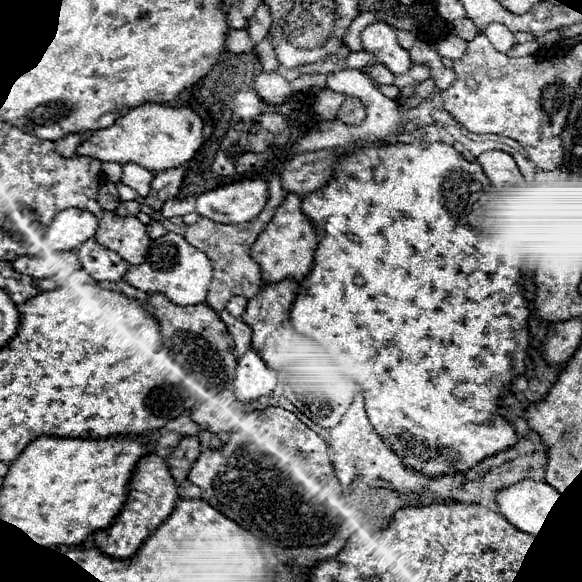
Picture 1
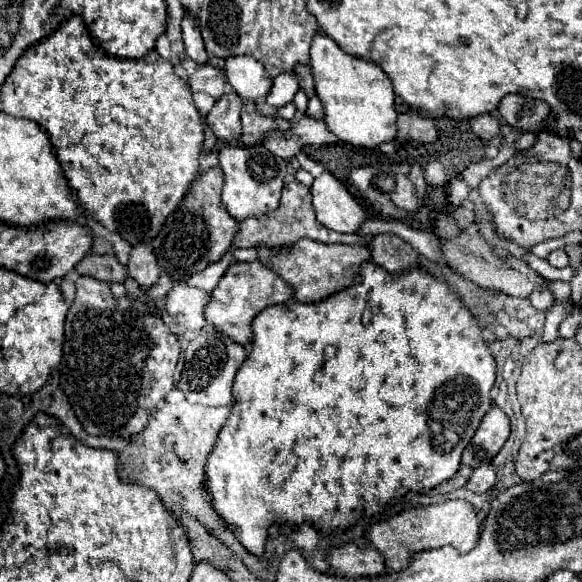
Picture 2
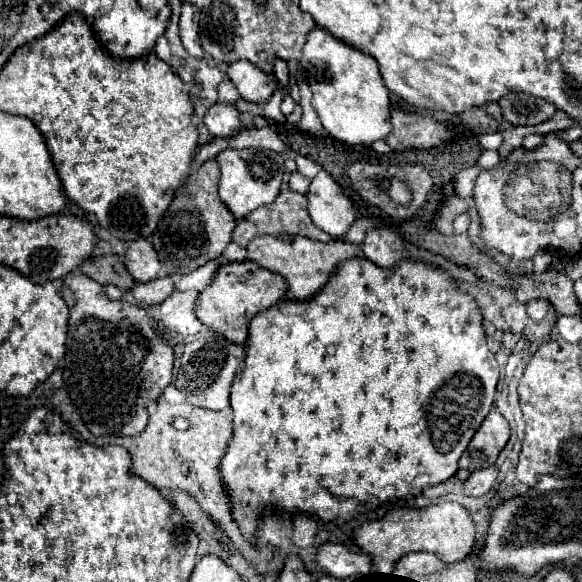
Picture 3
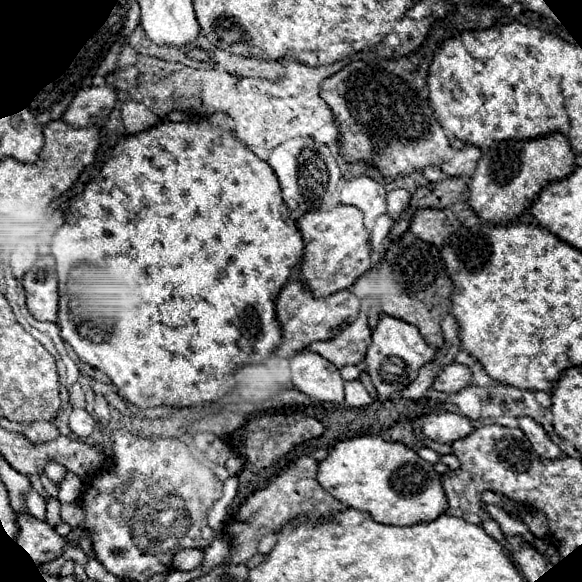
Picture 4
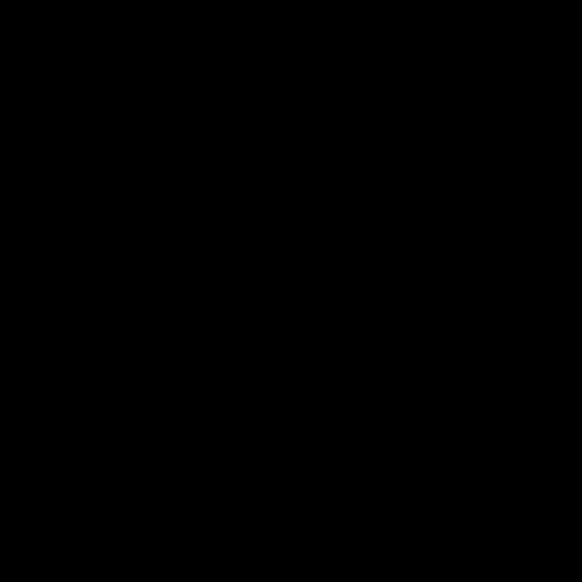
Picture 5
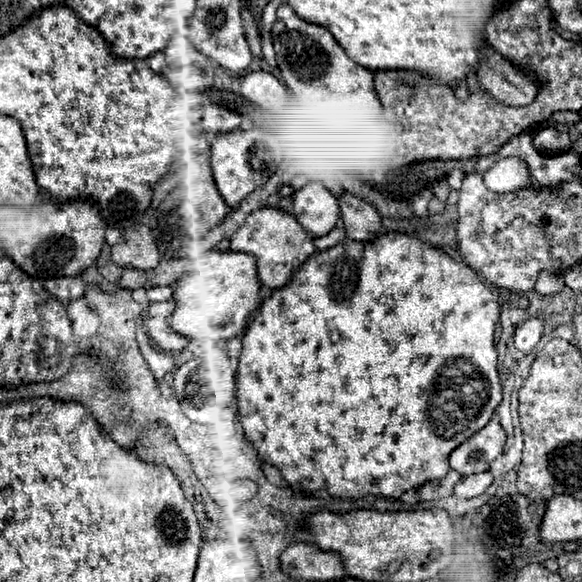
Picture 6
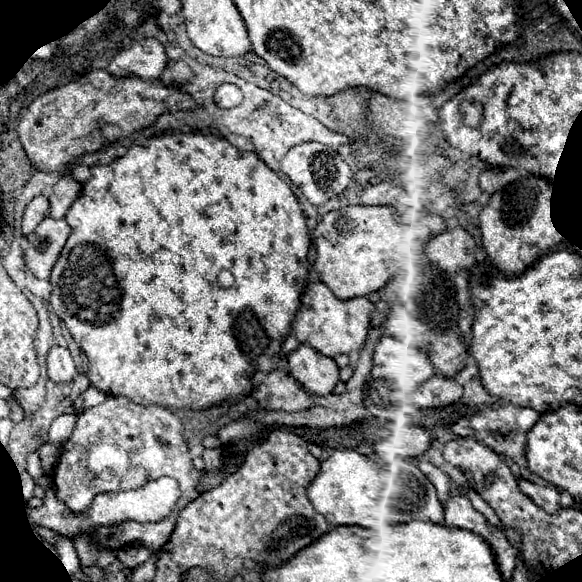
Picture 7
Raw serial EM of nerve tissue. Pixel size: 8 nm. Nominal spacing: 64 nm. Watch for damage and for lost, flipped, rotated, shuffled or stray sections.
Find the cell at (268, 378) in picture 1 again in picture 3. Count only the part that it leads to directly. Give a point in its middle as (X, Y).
(178, 311)

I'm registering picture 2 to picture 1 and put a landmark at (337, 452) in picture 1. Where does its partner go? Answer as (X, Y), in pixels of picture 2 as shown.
(167, 412)

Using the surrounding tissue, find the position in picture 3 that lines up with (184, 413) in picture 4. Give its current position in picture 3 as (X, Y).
(451, 262)

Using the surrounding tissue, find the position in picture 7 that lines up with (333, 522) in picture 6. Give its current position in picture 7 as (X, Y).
(133, 114)

